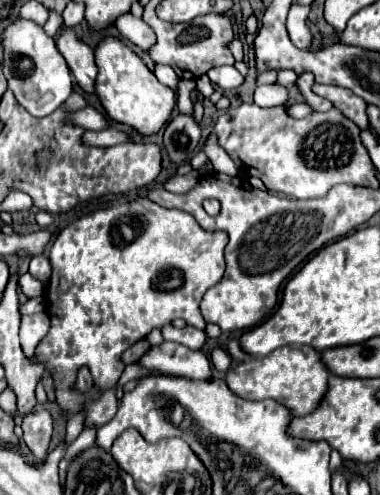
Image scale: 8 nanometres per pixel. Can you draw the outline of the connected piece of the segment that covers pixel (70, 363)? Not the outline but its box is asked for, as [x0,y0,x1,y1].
[36,199,228,413]

